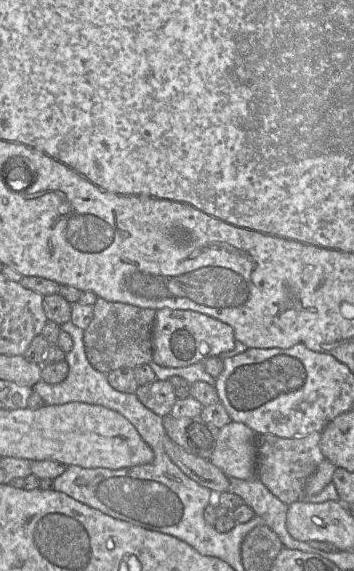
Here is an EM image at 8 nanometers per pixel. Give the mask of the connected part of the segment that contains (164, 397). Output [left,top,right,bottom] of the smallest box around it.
[135,380,177,417]

